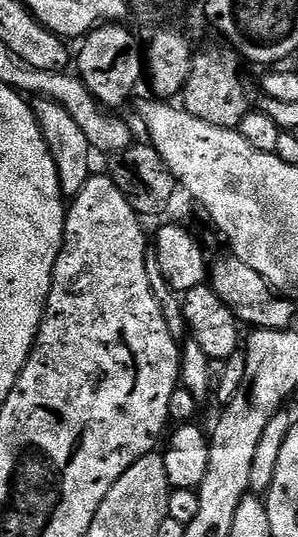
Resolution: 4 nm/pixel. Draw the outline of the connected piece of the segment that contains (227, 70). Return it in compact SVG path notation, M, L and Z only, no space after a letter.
M222 47L194 53L189 82L183 88L181 104L189 114L201 118L201 122L213 122L213 126L238 129L241 118L245 118L249 110L247 88L239 77L241 57L234 48Z

